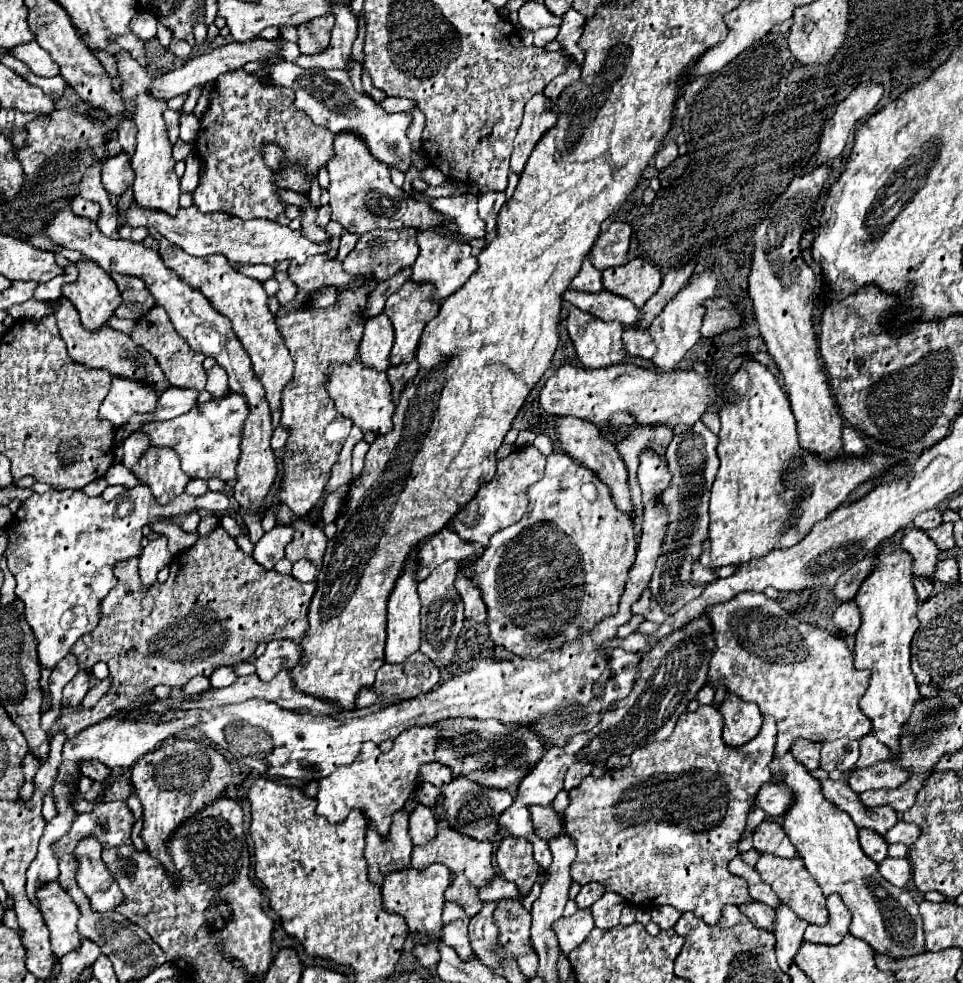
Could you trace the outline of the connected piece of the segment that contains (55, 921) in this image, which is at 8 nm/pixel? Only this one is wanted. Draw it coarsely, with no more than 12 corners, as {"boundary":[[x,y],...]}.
{"boundary":[[57,880],[37,888],[53,954],[79,948],[79,908]]}

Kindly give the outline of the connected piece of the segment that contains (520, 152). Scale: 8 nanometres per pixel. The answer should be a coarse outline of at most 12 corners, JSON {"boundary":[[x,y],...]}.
{"boundary":[[535,94],[515,136],[511,170],[521,174],[539,138],[557,122],[551,98]]}

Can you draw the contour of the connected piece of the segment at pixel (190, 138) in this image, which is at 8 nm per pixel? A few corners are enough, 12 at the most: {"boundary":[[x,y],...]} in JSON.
{"boundary":[[181,112],[179,126],[185,142],[197,140],[199,120],[193,114]]}

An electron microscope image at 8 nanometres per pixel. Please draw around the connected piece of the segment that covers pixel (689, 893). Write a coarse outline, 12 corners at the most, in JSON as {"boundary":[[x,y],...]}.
{"boundary":[[699,706],[569,790],[571,878],[717,924],[777,726]]}

